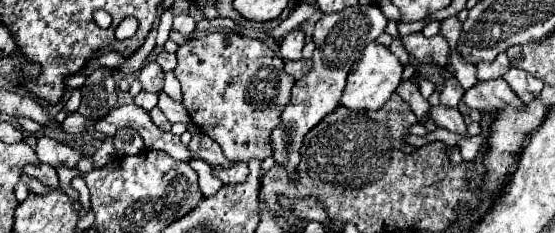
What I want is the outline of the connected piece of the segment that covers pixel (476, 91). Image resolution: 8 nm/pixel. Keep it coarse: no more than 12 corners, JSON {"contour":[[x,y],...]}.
{"contour":[[501,77],[475,83],[465,91],[469,109],[487,111],[521,105]]}

